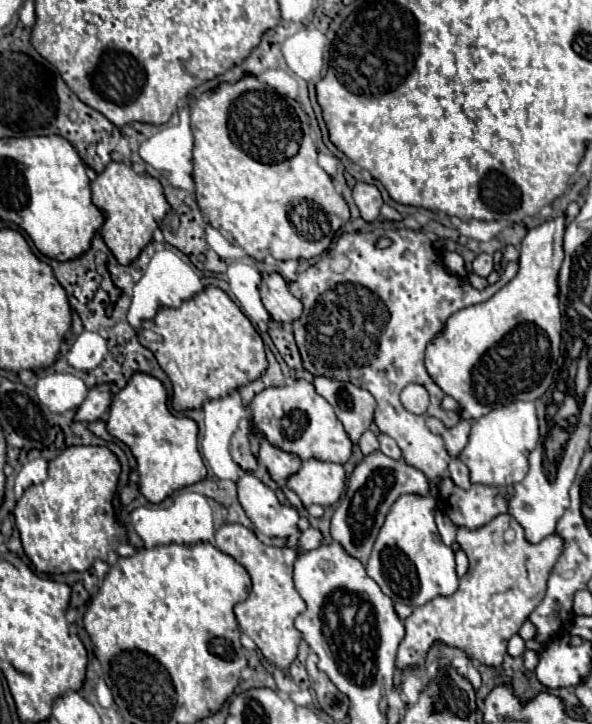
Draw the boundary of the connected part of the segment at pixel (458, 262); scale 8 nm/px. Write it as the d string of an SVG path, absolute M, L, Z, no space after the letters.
M446 252L444 256L442 256L442 260L444 260L444 266L450 270L450 272L454 272L456 276L466 276L466 270L464 270L464 260L462 260L462 256L460 254L456 254L456 252Z

